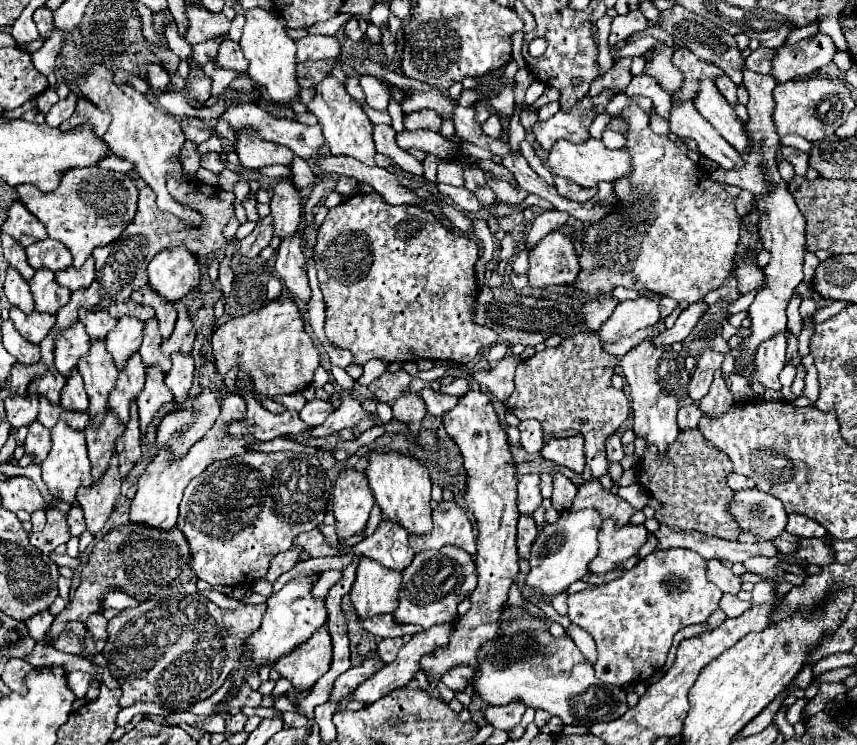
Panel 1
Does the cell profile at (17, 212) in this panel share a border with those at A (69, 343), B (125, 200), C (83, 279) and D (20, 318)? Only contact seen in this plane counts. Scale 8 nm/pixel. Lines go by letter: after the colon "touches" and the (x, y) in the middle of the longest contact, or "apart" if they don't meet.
A: apart
B: touches (34, 216)
C: apart
D: apart

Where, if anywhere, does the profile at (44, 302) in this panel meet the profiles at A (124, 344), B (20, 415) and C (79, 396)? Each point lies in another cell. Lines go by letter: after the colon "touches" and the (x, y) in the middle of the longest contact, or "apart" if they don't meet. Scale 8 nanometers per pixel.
A: apart
B: apart
C: apart

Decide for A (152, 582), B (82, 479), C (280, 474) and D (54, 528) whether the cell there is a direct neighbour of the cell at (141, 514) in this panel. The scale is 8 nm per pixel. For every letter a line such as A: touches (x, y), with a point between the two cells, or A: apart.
A: touches (152, 526)
B: apart
C: touches (198, 476)
D: apart

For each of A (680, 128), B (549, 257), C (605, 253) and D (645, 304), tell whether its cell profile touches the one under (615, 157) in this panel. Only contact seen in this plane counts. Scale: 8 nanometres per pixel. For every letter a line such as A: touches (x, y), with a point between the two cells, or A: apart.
A: apart
B: apart
C: touches (632, 166)
D: apart

